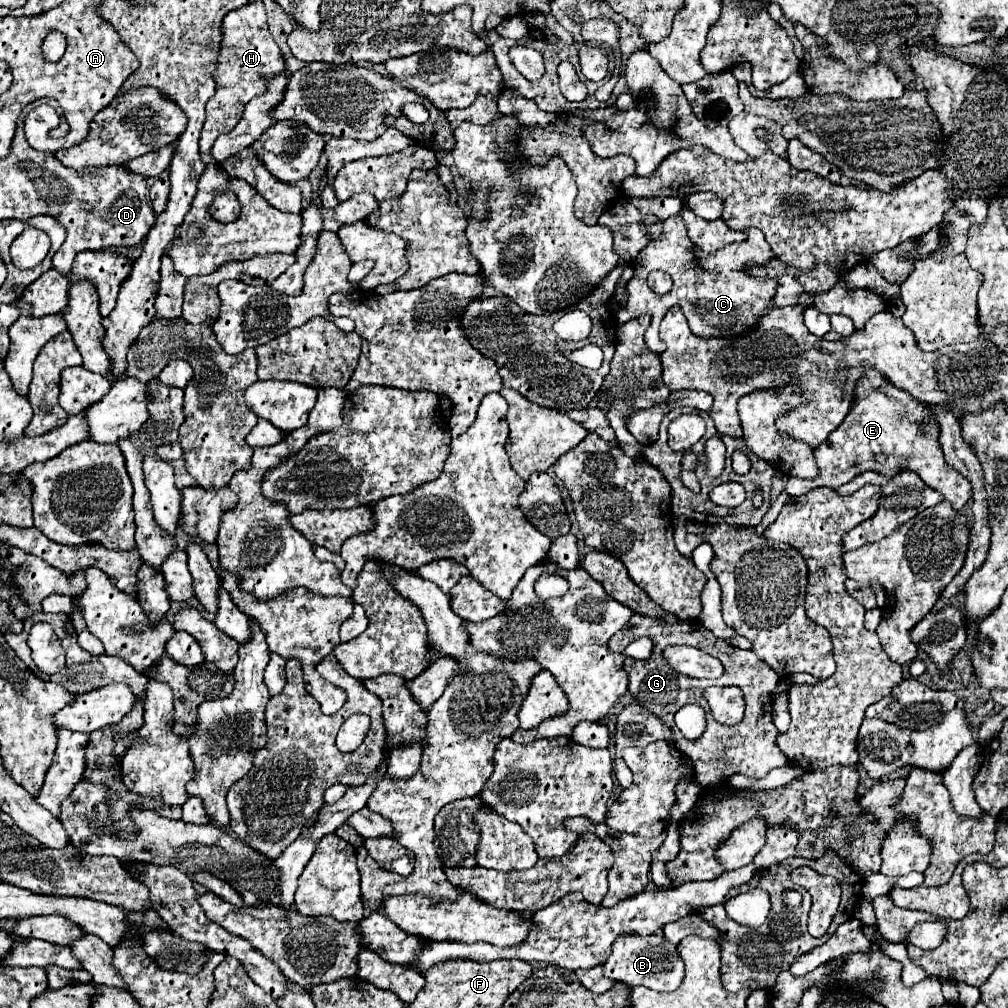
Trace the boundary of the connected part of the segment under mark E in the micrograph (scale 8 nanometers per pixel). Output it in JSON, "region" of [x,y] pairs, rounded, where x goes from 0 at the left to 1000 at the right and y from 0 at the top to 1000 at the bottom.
{"region":[[[858,365],[858,375],[854,375],[848,385],[846,407],[840,411],[838,419],[826,427],[826,431],[822,431],[814,442],[809,444],[814,470],[807,476],[781,476],[779,488],[783,492],[797,492],[811,482],[832,484],[858,466],[888,472],[894,468],[894,464],[900,464],[912,470],[922,484],[932,486],[947,506],[953,506],[963,494],[961,476],[939,462],[930,440],[932,425],[918,415],[922,415],[922,405],[916,399],[910,399],[900,389],[878,379],[870,367]]]}

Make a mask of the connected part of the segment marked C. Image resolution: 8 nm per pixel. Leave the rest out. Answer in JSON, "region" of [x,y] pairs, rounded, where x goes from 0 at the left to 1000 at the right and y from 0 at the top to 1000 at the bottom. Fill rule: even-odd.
{"region":[[[670,212],[668,216],[662,216],[657,221],[655,235],[644,241],[643,249],[634,250],[632,258],[628,260],[630,272],[622,284],[622,292],[624,292],[622,306],[612,310],[610,313],[612,319],[618,321],[636,312],[646,312],[648,319],[640,329],[640,339],[642,339],[642,345],[652,351],[660,347],[660,341],[654,335],[654,321],[656,321],[656,315],[662,312],[662,308],[668,304],[676,304],[686,329],[695,335],[725,335],[747,327],[747,323],[751,323],[751,315],[755,315],[759,308],[767,306],[765,298],[769,292],[769,280],[767,278],[747,280],[747,274],[739,270],[739,264],[741,262],[757,264],[767,256],[767,248],[759,240],[755,228],[745,226],[745,228],[739,228],[739,232],[743,234],[741,240],[721,242],[719,246],[707,252],[699,252],[684,238],[682,226],[678,224],[678,218],[674,212]],[[646,268],[658,268],[668,274],[668,288],[664,292],[654,294],[644,288],[642,278],[638,276],[642,276]]]}

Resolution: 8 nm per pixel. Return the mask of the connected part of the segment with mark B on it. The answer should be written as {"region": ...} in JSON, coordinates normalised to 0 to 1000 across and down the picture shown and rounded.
{"region":[[[646,927],[646,929],[614,929],[608,937],[606,948],[598,956],[598,966],[600,970],[606,970],[610,974],[618,974],[622,978],[640,978],[644,982],[654,982],[654,984],[668,984],[674,980],[680,960],[676,954],[676,948],[670,944],[670,938],[656,929],[656,927]]]}

